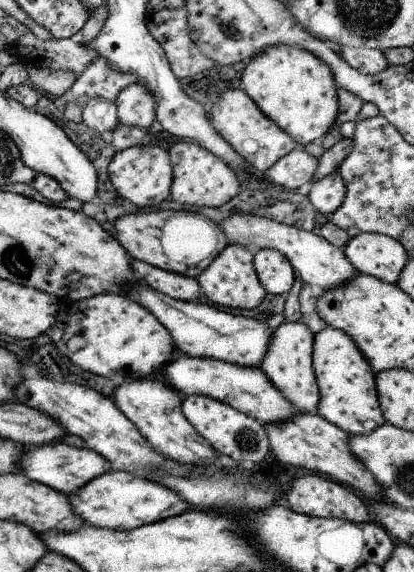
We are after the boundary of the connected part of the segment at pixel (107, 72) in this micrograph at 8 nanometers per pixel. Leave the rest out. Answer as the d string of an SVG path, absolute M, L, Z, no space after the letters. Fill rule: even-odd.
M100 56L78 75L67 98L79 101L82 106L95 97L115 101L120 91L138 81L137 73L126 73L114 69L106 57Z

